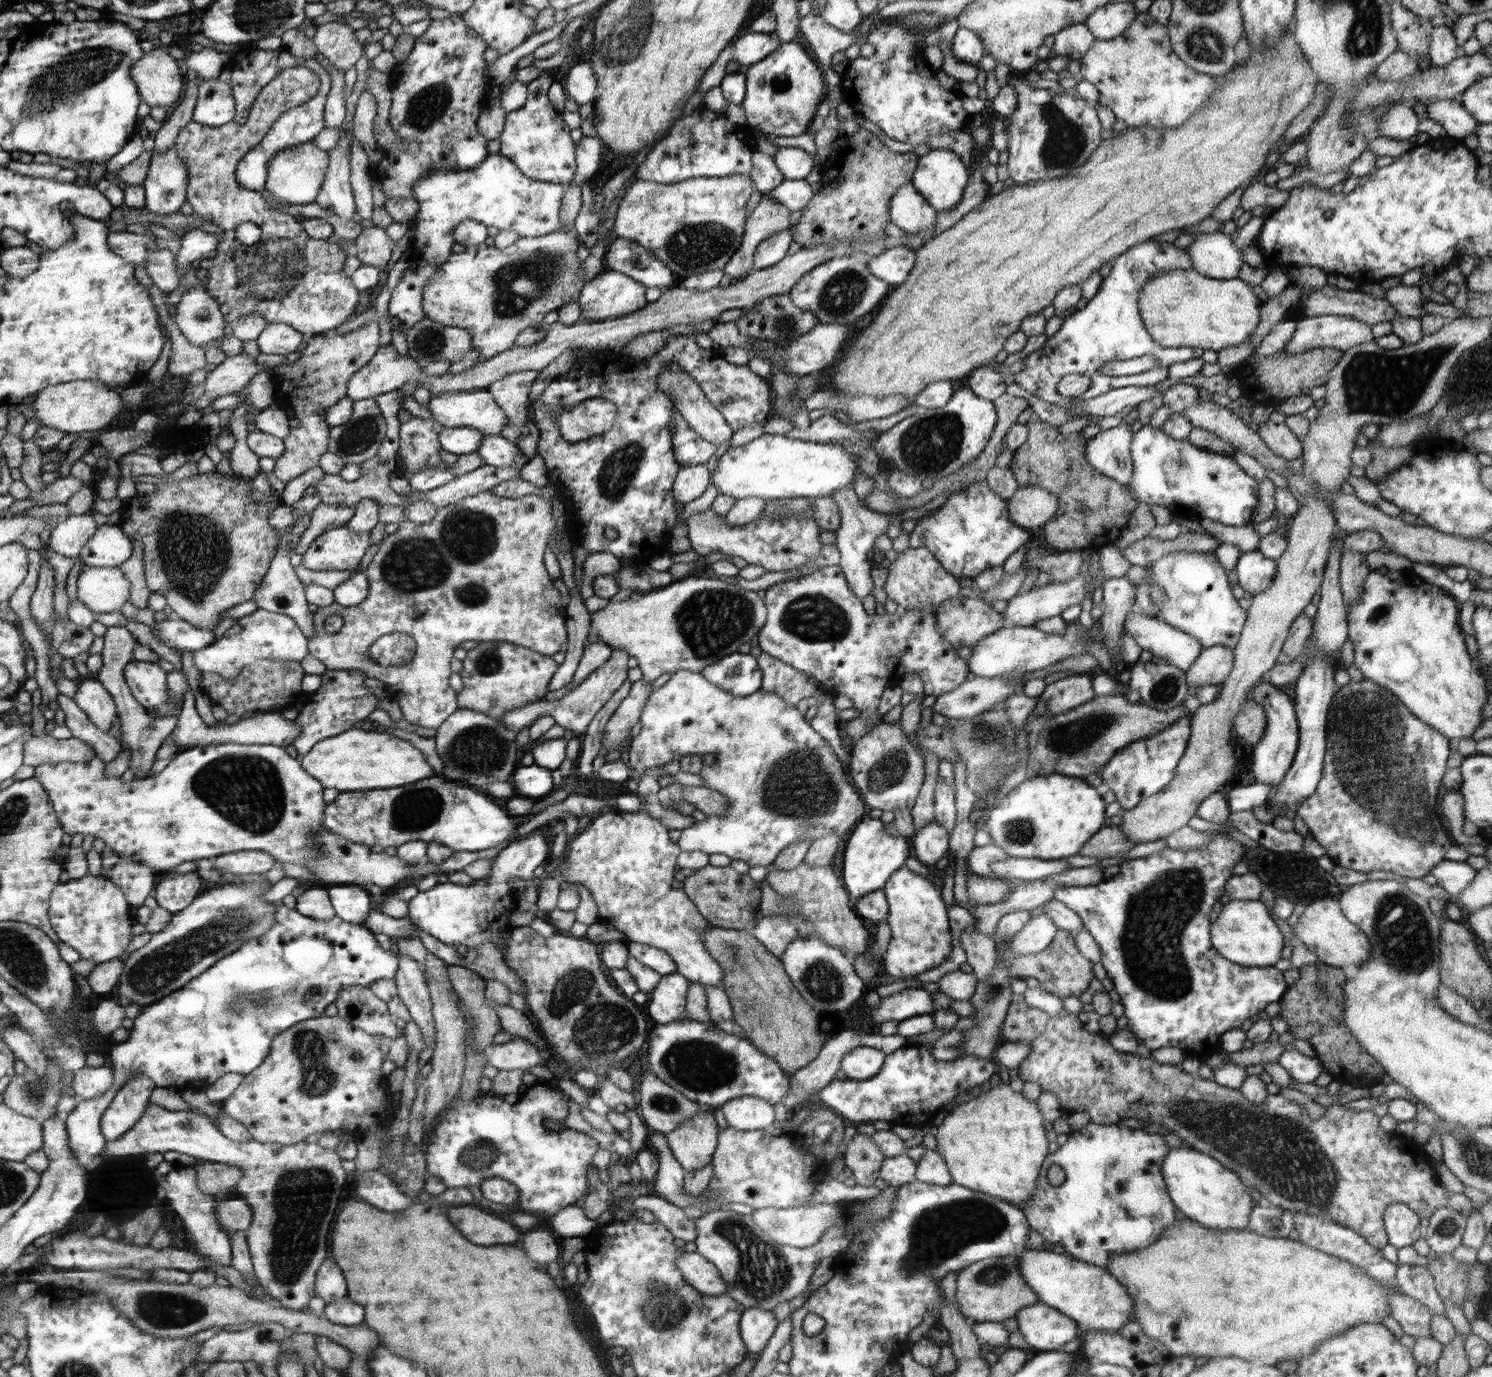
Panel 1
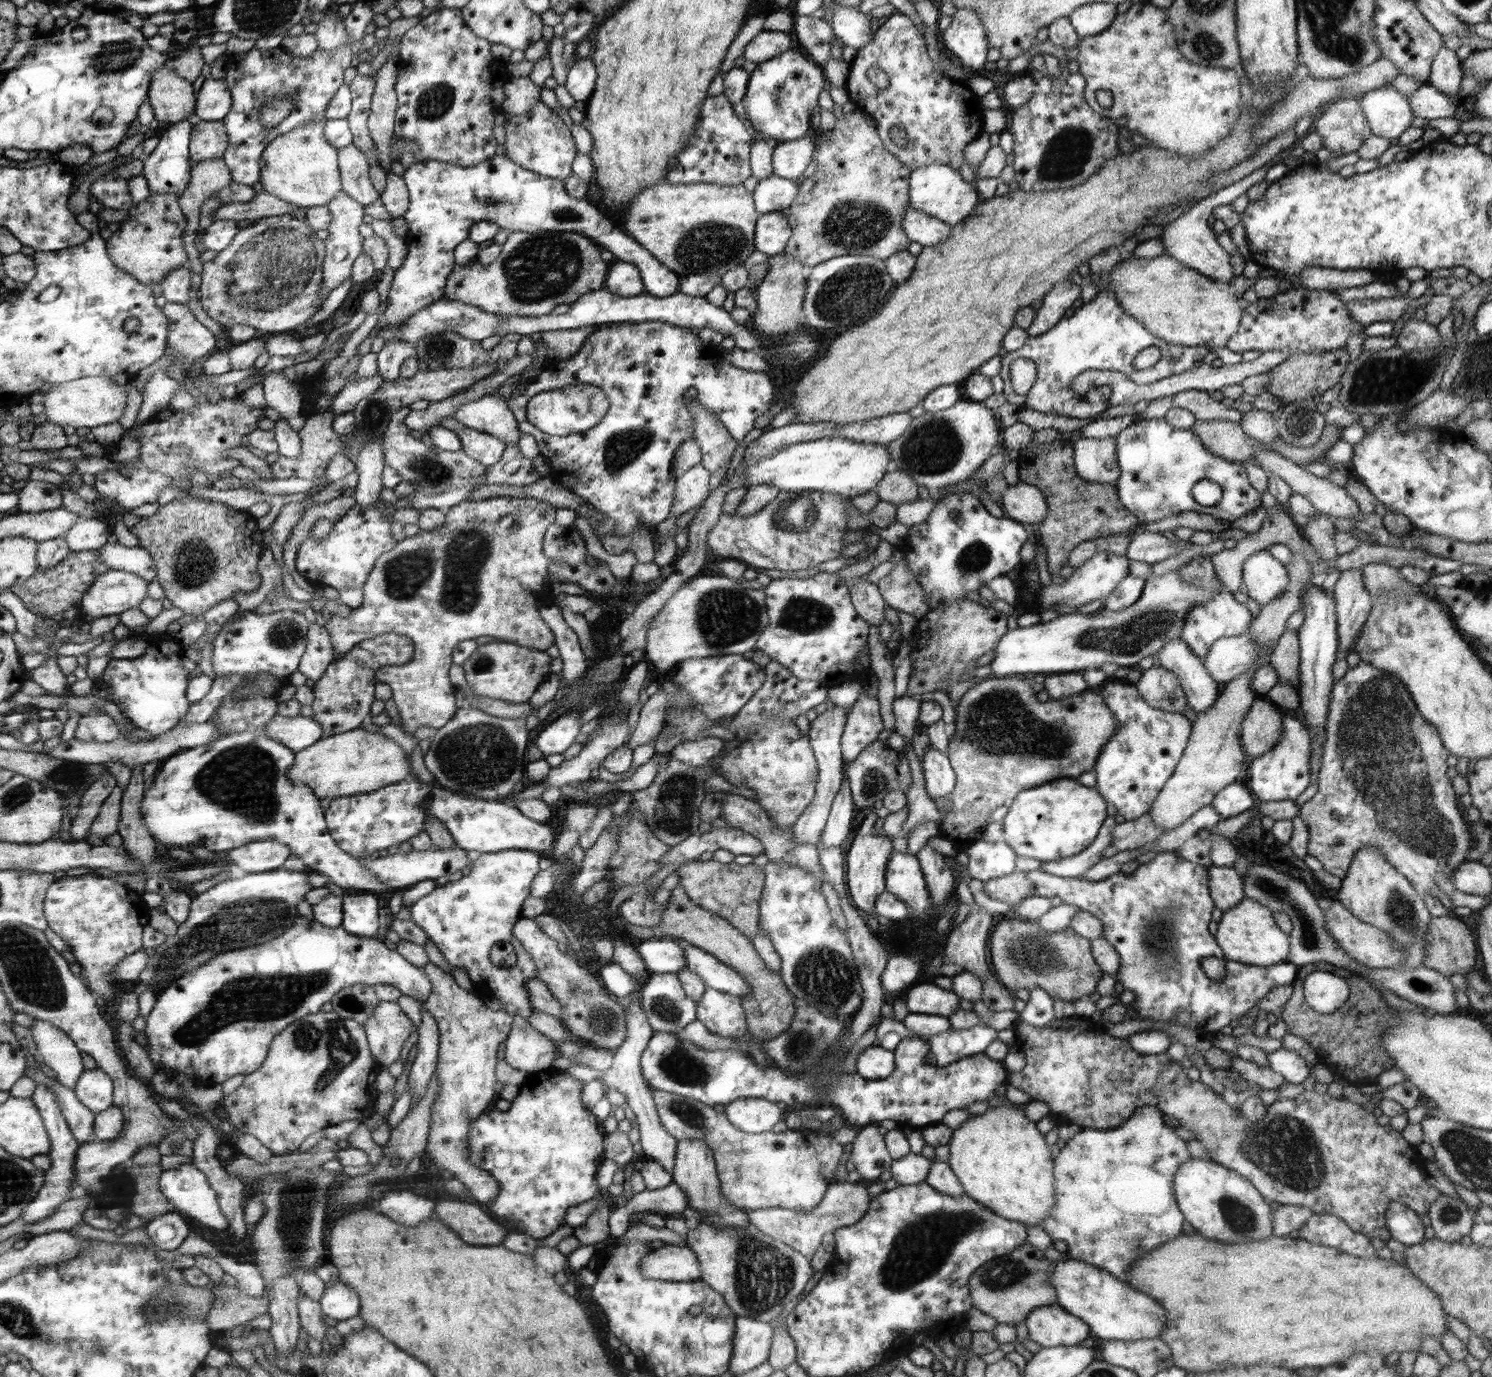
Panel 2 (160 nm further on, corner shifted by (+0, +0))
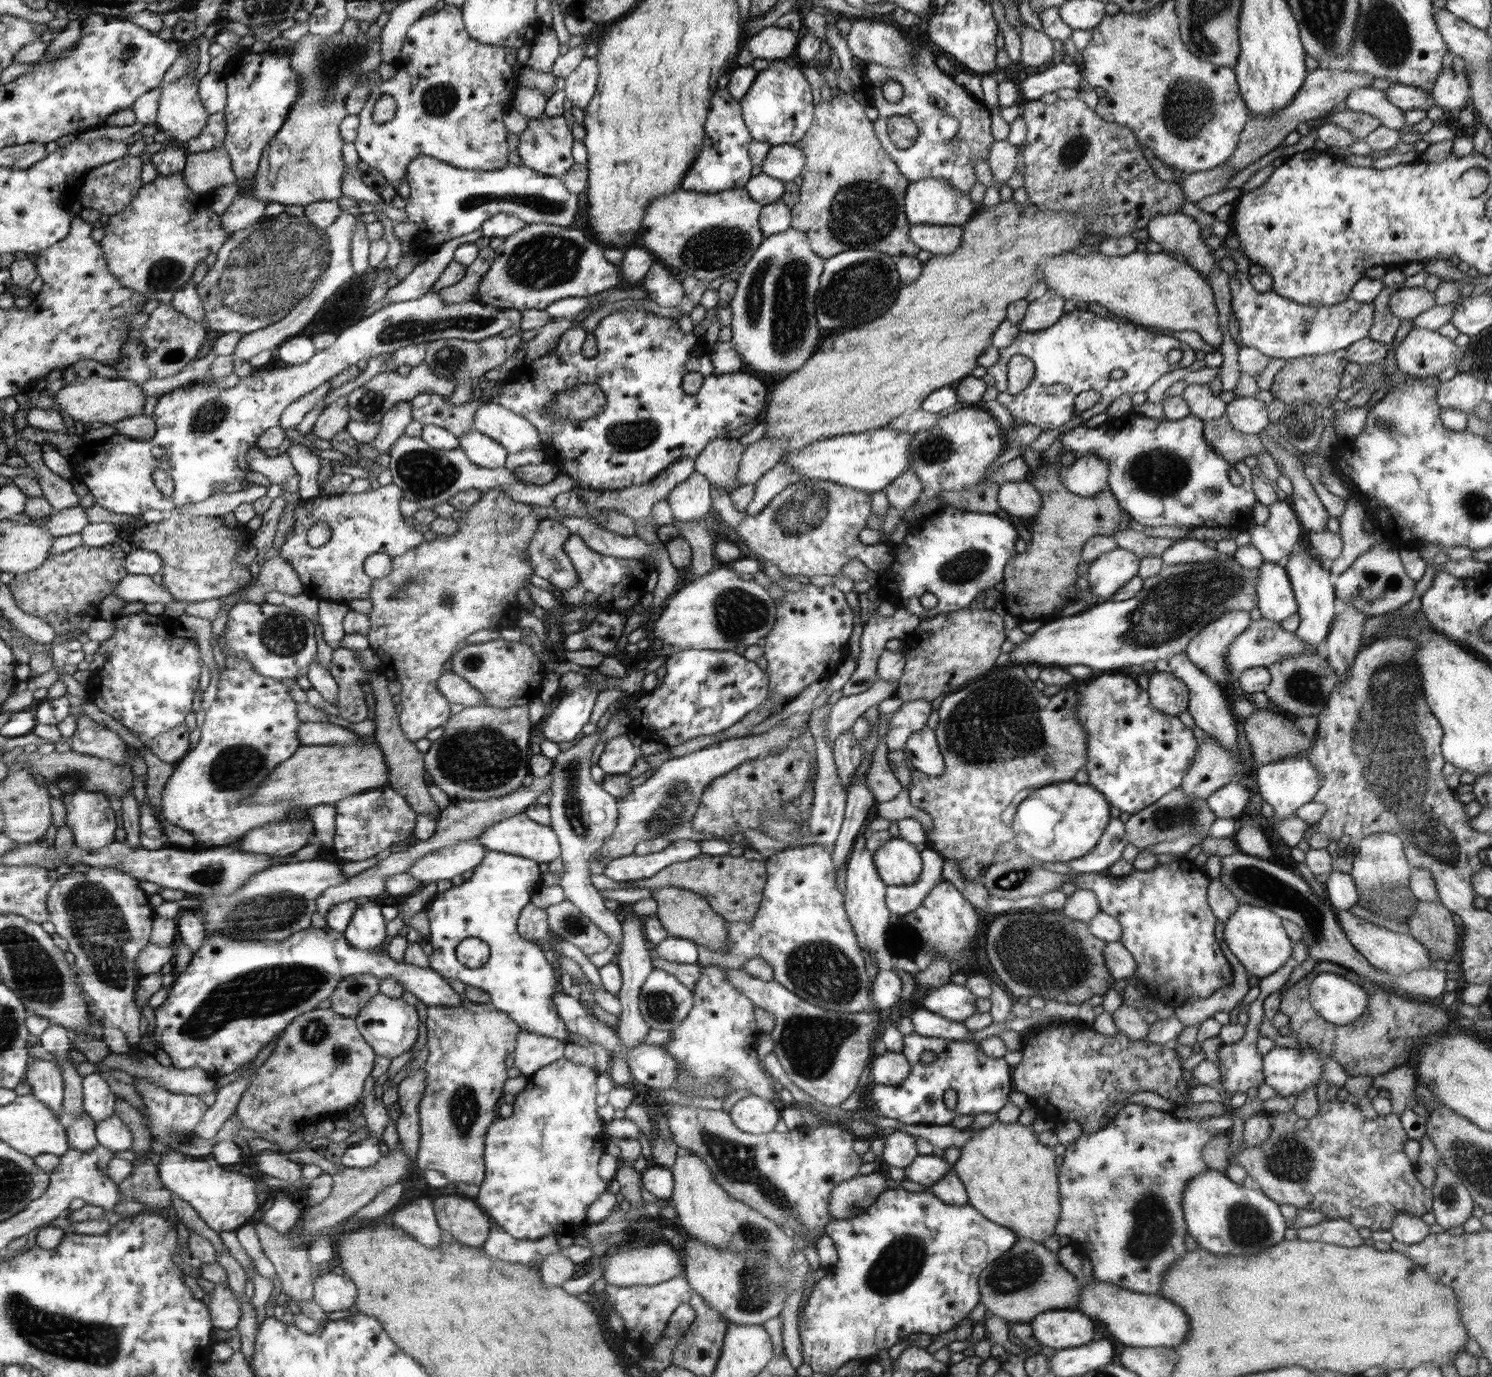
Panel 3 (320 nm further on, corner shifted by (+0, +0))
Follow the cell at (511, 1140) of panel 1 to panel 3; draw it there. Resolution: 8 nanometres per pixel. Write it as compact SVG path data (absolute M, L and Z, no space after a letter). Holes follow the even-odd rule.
M566 1058L558 1060L556 1064L550 1064L548 1068L539 1068L534 1074L529 1075L526 1088L515 1095L515 1101L512 1105L514 1109L512 1116L509 1118L500 1116L500 1119L496 1119L492 1123L491 1128L488 1129L487 1150L485 1150L484 1156L484 1160L487 1161L487 1178L480 1184L479 1193L475 1199L483 1205L483 1208L487 1208L485 1211L488 1213L488 1216L492 1216L492 1220L496 1220L496 1224L506 1228L508 1233L520 1240L538 1240L555 1233L574 1237L580 1228L587 1226L587 1208L606 1192L606 1186L609 1183L598 1174L599 1160L605 1153L602 1140L606 1140L606 1136L604 1136L604 1124L602 1124L600 1116L596 1114L596 1108L598 1108L596 1106L596 1072L590 1070L587 1066L574 1064L574 1062L566 1060Z

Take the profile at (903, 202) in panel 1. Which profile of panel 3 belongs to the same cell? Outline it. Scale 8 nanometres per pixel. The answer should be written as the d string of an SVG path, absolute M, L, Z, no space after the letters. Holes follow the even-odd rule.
M911 224L910 237L920 249L933 255L952 254L958 250L963 237L963 228L938 224Z

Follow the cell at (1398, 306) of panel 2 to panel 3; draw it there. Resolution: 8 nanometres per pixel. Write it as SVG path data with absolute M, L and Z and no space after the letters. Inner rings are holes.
M1402 286L1388 298L1388 310L1401 321L1410 320L1433 308L1435 292L1428 291L1425 287Z

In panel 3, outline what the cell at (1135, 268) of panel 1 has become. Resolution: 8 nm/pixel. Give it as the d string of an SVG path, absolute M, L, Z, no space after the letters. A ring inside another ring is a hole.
M1094 307L1088 311L1076 309L1073 312L1065 313L1056 321L1056 324L1038 332L1020 331L1014 340L1006 348L999 348L997 362L988 367L986 372L995 378L997 388L997 400L1010 410L1013 418L1024 420L1025 424L1035 424L1043 430L1054 430L1064 424L1068 424L1072 418L1079 416L1086 423L1095 414L1107 412L1107 408L1124 392L1134 394L1135 392L1146 392L1156 380L1176 368L1184 368L1192 364L1200 354L1189 345L1169 335L1158 335L1148 331L1146 327L1134 323L1121 323L1117 317L1104 313ZM1170 350L1181 350L1182 358L1178 363L1170 364L1168 362L1168 352ZM1017 354L1023 354L1031 358L1034 363L1034 376L1030 379L1029 385L1018 394L1010 394L1007 385L1008 361ZM1113 370L1123 370L1124 376L1121 379L1113 379L1111 372ZM1086 390L1096 390L1100 392L1101 398L1098 404L1091 409L1077 412L1074 408L1074 399L1080 392Z

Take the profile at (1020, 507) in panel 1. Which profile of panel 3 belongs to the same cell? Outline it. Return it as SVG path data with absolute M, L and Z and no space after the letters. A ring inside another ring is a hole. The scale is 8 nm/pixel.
M1030 480L1004 481L997 494L1000 509L1010 517L1036 517L1042 508L1041 494Z

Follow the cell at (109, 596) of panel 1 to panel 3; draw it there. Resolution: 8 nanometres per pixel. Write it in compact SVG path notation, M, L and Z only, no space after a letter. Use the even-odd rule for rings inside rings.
M128 574L124 580L118 583L118 587L112 591L113 594L124 598L128 602L142 602L144 605L153 602L168 604L174 598L170 592L163 586L158 586L153 582L153 578L144 574Z

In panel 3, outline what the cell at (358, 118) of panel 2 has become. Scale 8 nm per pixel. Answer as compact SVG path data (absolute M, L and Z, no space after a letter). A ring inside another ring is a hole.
M446 5L435 14L420 18L420 20L408 30L406 41L402 44L401 55L399 56L401 68L398 72L396 71L396 76L392 80L378 85L373 85L369 80L366 80L368 88L370 88L370 97L368 97L364 109L358 114L360 122L357 128L357 137L353 142L355 144L355 149L359 154L360 161L368 164L370 167L376 168L376 170L382 173L384 179L386 179L389 184L392 184L396 193L399 183L404 180L407 175L408 164L421 155L435 157L436 160L454 165L456 168L466 171L498 171L504 169L504 167L508 165L508 152L510 152L510 150L508 150L507 143L508 130L504 128L502 118L504 118L504 114L510 110L510 98L512 98L512 92L518 89L518 82L516 82L516 78L514 78L512 66L504 60L504 56L506 56L506 54L504 54L504 47L490 46L490 44L476 41L474 37L470 36L466 30L466 25L463 23L462 8ZM384 94L392 96L396 100L396 113L394 113L394 118L392 118L392 120L385 123L377 123L373 119L372 110L374 109L374 105L376 105L376 99L378 96Z

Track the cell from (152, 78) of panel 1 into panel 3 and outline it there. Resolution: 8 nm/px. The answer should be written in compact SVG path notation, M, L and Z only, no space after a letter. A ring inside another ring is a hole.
M184 76L160 88L154 124L174 140L185 144L203 134L210 117L198 98L198 80L196 76Z

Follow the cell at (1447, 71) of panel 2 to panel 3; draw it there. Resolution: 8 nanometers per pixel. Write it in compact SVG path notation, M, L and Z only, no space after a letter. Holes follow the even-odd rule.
M1451 65L1440 68L1431 94L1436 101L1436 107L1440 107L1449 114L1456 109L1464 109L1468 102L1468 90L1469 82L1466 75L1458 74Z

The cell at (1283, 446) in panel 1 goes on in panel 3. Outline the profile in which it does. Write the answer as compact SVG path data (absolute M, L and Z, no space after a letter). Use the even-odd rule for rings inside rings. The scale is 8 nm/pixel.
M1255 397L1235 398L1227 404L1225 415L1234 430L1247 435L1258 435L1270 424L1267 405Z

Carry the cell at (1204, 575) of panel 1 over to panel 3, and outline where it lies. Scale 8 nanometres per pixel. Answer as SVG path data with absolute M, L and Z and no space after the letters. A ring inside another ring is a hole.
M1231 610L1207 624L1200 635L1190 641L1184 653L1214 681L1230 682L1226 647L1240 637L1251 621L1249 612Z

